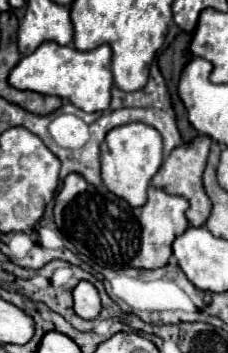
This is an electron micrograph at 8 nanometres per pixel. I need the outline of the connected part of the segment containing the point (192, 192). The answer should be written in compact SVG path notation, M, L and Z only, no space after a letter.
M197 135L191 143L183 143L179 147L175 147L171 151L171 155L163 161L161 169L151 179L153 187L163 189L171 195L181 195L191 203L191 207L187 209L187 219L193 227L201 227L211 213L211 201L209 201L209 197L203 189L203 183L201 183L203 169L205 169L205 163L207 163L207 155L209 155L209 147L211 147L211 137L209 135Z

